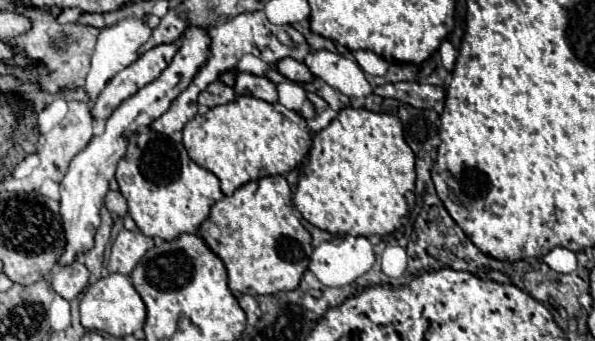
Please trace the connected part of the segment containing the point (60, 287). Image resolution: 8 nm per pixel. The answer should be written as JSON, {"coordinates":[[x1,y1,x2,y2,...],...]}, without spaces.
{"coordinates":[[73,262,69,266,61,266,57,274,53,274,49,286,55,294,65,300,73,300,87,286,89,270,81,262]]}

